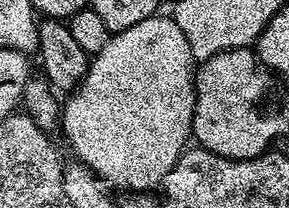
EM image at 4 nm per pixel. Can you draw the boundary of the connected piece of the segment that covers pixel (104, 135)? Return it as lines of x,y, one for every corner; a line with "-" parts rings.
156,16
133,24
111,39
90,59
83,81
66,95
61,106
61,131
76,159
96,176
123,174
124,191
151,192
162,183
173,164
188,149
192,137
197,60
177,28
174,17

